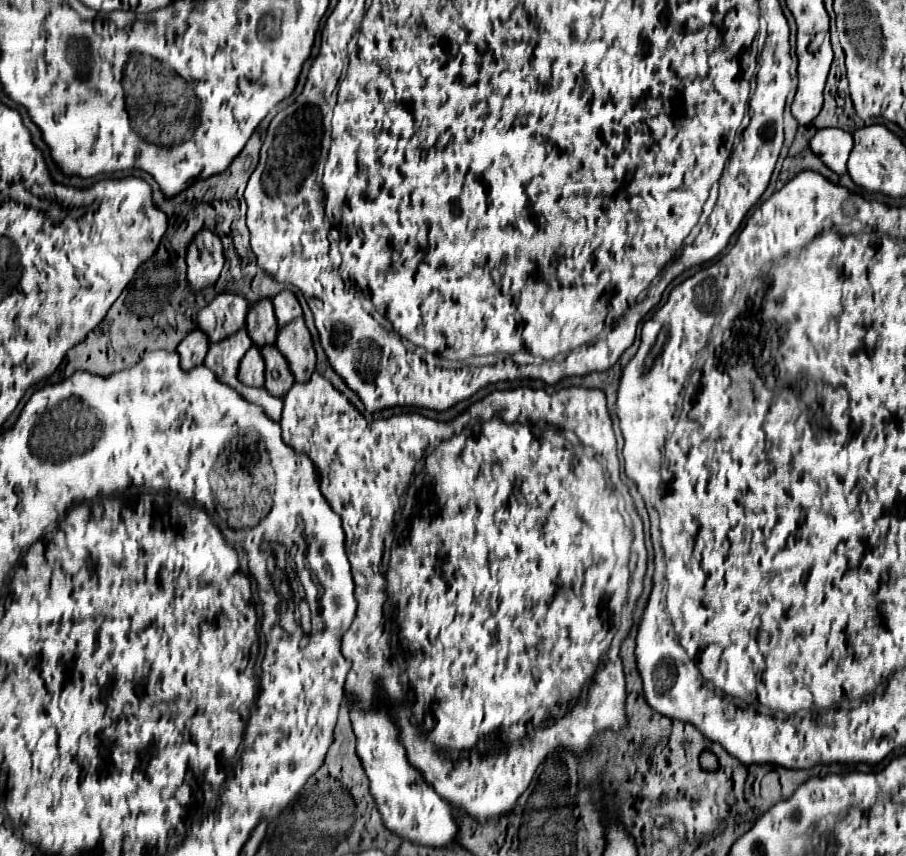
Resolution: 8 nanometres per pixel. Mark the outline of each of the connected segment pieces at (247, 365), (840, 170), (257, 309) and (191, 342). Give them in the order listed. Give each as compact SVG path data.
M252 346L248 354L242 358L238 378L246 386L264 386L264 360L256 346Z
M822 128L810 140L812 152L836 174L846 174L846 160L852 150L852 134L840 128Z
M264 298L250 306L248 318L246 318L246 330L258 348L276 342L278 324L276 324L276 316L274 316L270 298Z
M198 328L192 330L192 334L188 334L178 346L182 368L190 370L194 366L200 366L204 362L204 354L208 352L208 346L210 346L210 342L208 342L206 334L202 334Z

